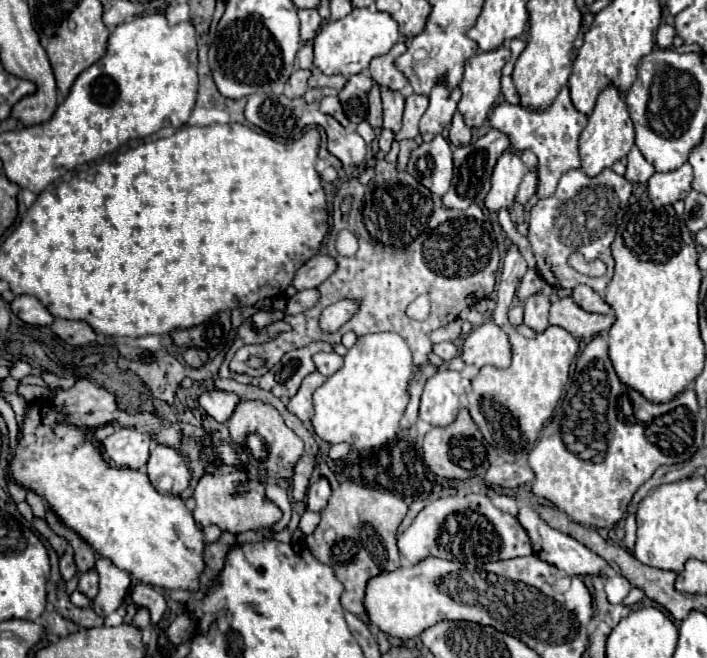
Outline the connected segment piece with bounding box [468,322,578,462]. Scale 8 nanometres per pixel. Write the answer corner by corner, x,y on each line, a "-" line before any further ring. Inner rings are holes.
508,322
508,326
502,326
512,342
512,364
504,370
500,368
480,368
478,376
472,380
472,388
468,392
468,412
472,416
472,420
478,424
482,436
488,440
490,446
494,446
494,450
498,452
500,458
504,458
506,462
518,462
520,458
526,458
528,452
532,450
532,446
536,444
538,432
542,430
544,422
552,416
560,394
568,382
568,370
572,360
578,354
578,340
572,338
572,334
568,330
564,330
562,326
548,326
544,332
534,332
532,328
520,324
520,326
512,326

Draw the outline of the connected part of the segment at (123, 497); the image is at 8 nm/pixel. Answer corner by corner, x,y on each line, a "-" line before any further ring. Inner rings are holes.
38,402
28,406
28,418
18,438
16,456
10,464
10,476
24,488
32,488
40,494
68,528
80,534
100,556
110,558
114,566
132,574
134,580
166,590
198,590
200,576
206,568
206,538
184,500
174,494
160,494
144,472
106,466
102,454
96,450
92,434
76,430
76,426
66,426
60,420
62,416
56,410
52,414
50,408

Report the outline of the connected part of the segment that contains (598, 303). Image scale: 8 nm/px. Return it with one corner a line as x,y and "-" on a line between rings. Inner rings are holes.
584,284
574,288
572,300
574,300
580,308
584,308
584,310
588,310
588,312
598,312
598,314
610,314
610,312
612,312
612,306
610,306
602,296
598,296
590,286
584,286

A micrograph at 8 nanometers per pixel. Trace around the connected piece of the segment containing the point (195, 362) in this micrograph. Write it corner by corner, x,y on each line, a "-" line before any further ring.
186,350
186,352
184,352
184,360
186,360
186,364
192,366
192,368
202,368
202,366
208,362
208,356
206,356
206,352
202,352
202,350

